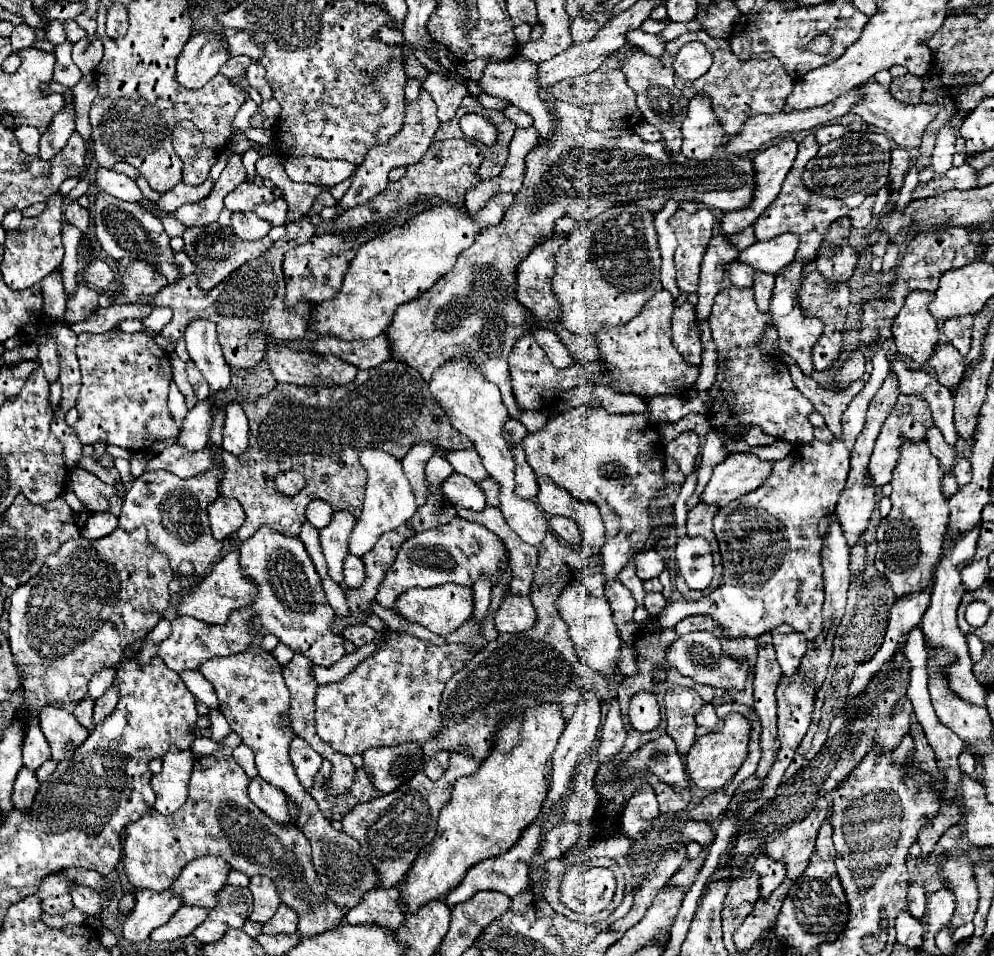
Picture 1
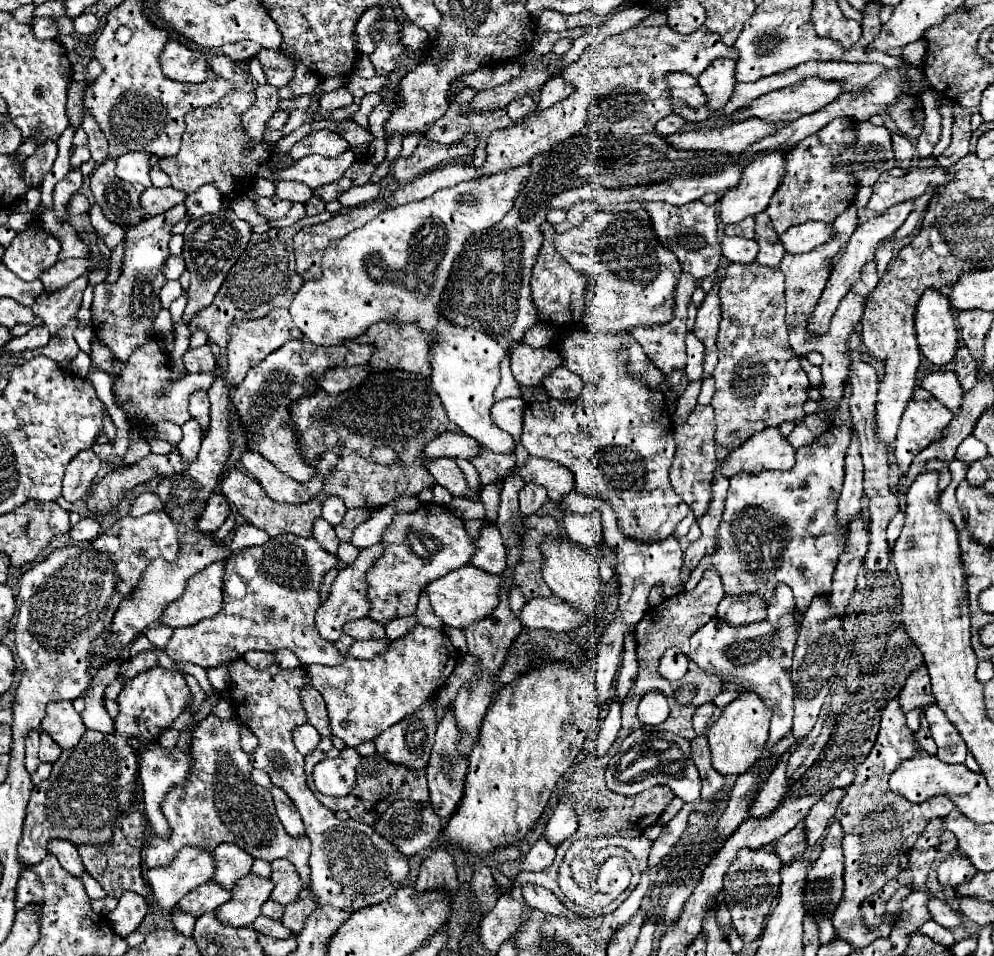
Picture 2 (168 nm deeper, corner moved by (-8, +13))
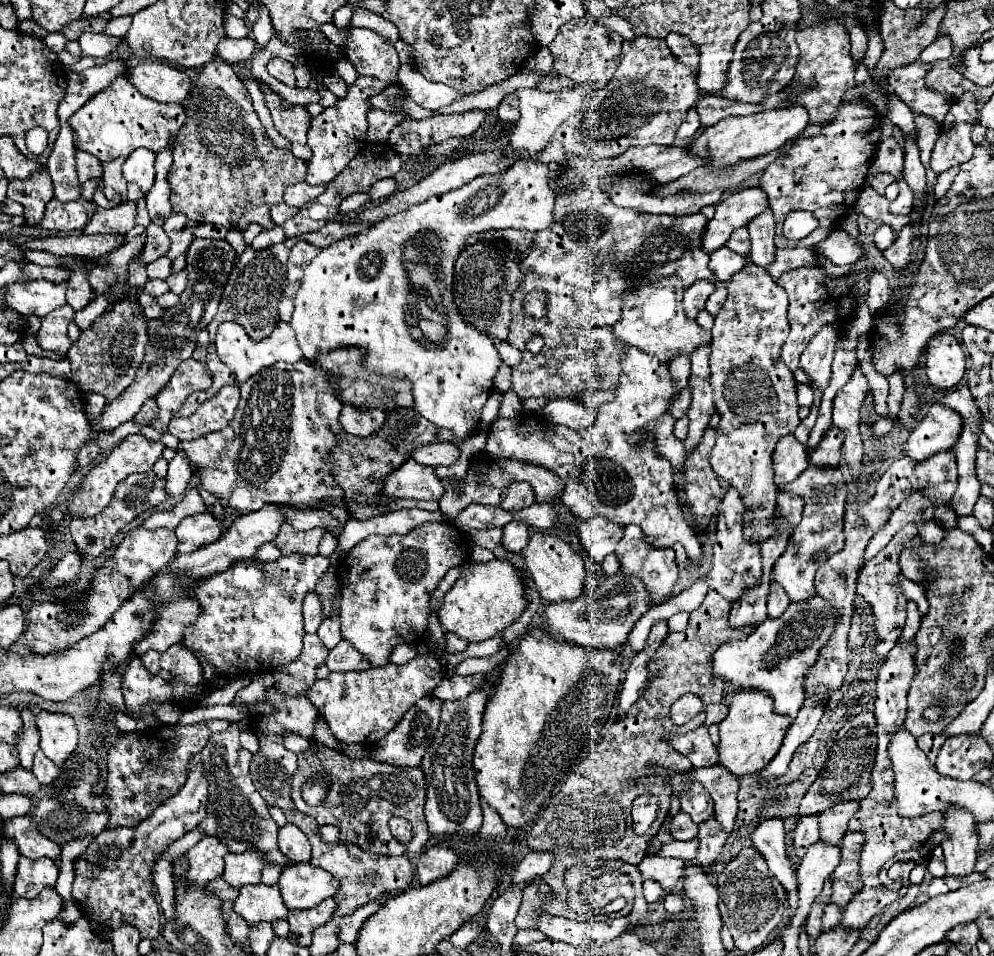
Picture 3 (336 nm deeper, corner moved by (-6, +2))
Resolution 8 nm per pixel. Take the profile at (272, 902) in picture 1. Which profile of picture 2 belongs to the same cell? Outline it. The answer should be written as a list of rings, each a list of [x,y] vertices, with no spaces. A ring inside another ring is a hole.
[[[284,859],[272,861],[272,877],[274,881],[274,891],[272,891],[272,901],[288,905],[292,901],[298,901],[298,893],[306,889],[306,885],[300,881],[300,875],[296,873],[294,865]]]

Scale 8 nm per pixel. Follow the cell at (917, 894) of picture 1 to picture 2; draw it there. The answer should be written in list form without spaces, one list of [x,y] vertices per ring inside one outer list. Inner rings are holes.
[[[930,897],[930,903],[928,903],[928,909],[932,913],[932,919],[946,927],[946,929],[952,929],[952,927],[960,927],[960,913],[954,909],[950,909],[950,905],[946,905],[944,901],[936,899],[936,897]]]

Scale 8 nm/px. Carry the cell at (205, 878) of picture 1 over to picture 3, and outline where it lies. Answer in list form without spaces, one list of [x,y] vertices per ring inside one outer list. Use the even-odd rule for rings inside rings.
[[[256,852],[226,854],[224,862],[226,862],[226,866],[224,866],[222,878],[230,886],[240,888],[244,884],[258,884],[260,882],[260,872],[262,872],[264,864]]]

